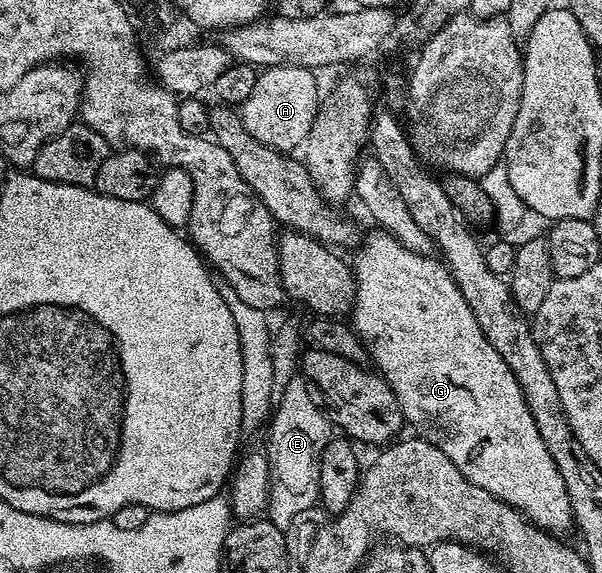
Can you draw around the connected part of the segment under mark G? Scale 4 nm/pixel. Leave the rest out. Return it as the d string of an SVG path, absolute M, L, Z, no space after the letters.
M383 231L375 232L366 234L364 242L362 242L362 237L359 244L355 246L355 249L357 248L356 258L351 258L350 261L352 278L356 287L350 324L356 330L356 334L360 336L360 341L364 344L365 349L368 350L371 364L375 366L381 377L388 380L388 385L398 399L405 422L409 426L413 425L416 428L413 430L424 440L429 441L434 447L438 447L442 451L442 455L446 455L446 459L450 459L450 463L454 463L454 467L458 467L458 471L462 471L462 475L466 475L466 479L470 483L490 491L490 495L494 495L500 501L505 501L507 505L512 505L539 529L546 529L553 535L563 534L563 529L571 530L574 518L570 507L570 495L566 491L566 483L562 483L562 475L558 475L558 467L554 463L554 459L550 459L550 451L546 451L546 443L542 443L542 435L538 435L538 427L534 424L534 415L530 415L530 407L526 407L522 387L518 387L518 379L514 379L514 371L510 371L506 359L502 359L502 355L498 355L498 351L494 351L494 347L490 347L482 327L478 327L478 319L474 319L474 311L470 311L466 299L462 299L462 291L458 291L451 273L448 272L447 265L441 263L435 256L408 250L402 242L397 241L393 234Z

